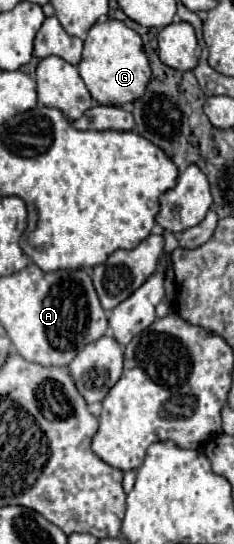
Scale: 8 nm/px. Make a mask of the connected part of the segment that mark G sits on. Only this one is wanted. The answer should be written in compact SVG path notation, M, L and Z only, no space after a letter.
M101 20L95 22L85 38L83 60L77 64L79 74L91 92L93 100L99 104L127 104L137 100L141 92L145 92L145 84L149 82L151 68L149 60L143 52L141 36L125 26L121 20Z

